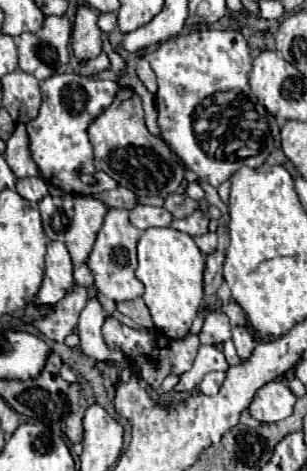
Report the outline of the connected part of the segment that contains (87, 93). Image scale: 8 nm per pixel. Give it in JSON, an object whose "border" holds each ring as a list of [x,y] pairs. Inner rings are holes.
{"border":[[[74,71],[58,73],[40,83],[42,89],[42,105],[38,111],[38,117],[32,119],[26,125],[28,139],[30,139],[30,155],[34,163],[38,165],[42,179],[46,179],[50,185],[56,185],[68,193],[102,193],[106,189],[114,189],[118,183],[108,177],[106,173],[98,171],[94,167],[94,155],[92,145],[88,141],[88,125],[114,101],[116,91],[120,89],[116,81],[104,81],[104,79],[92,79],[78,75]],[[82,167],[84,173],[94,175],[96,183],[86,185],[76,175],[74,169]]]}

